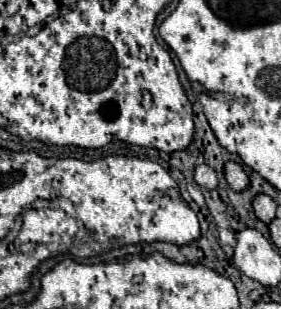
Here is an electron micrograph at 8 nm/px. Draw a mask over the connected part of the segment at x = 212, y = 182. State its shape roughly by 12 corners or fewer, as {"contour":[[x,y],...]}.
{"contour":[[207,164],[195,168],[195,182],[201,188],[217,186],[215,170]]}

